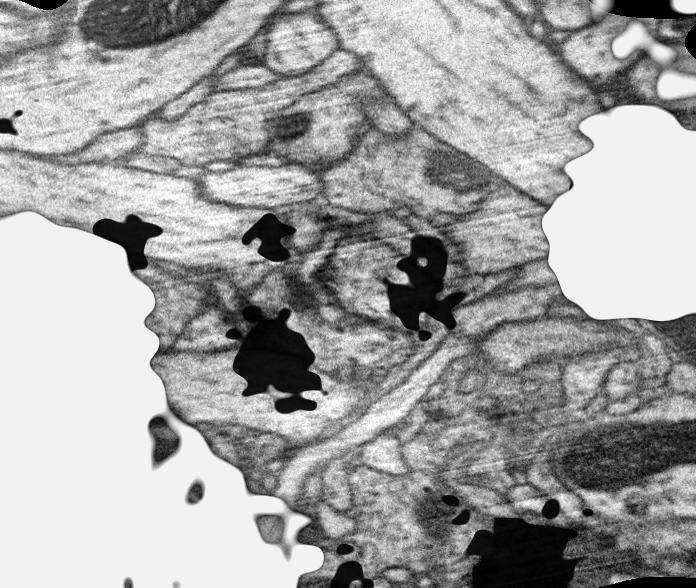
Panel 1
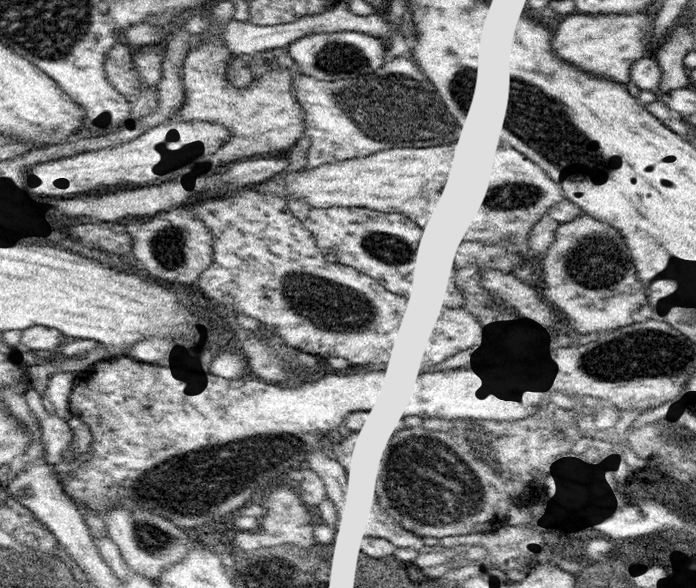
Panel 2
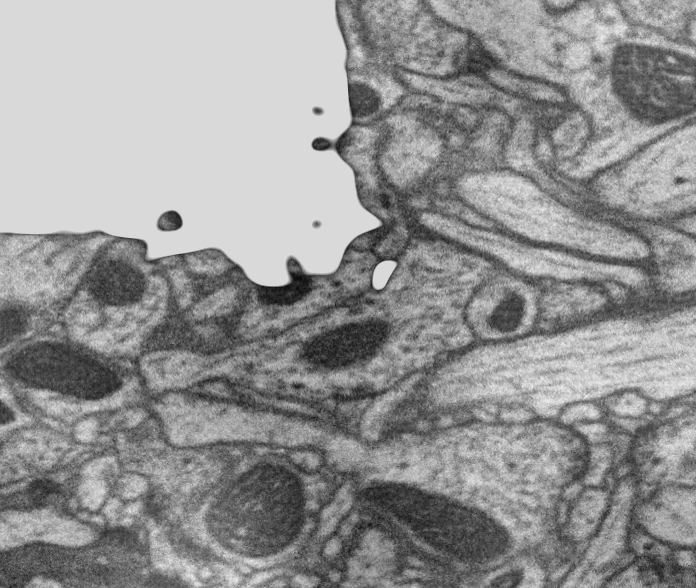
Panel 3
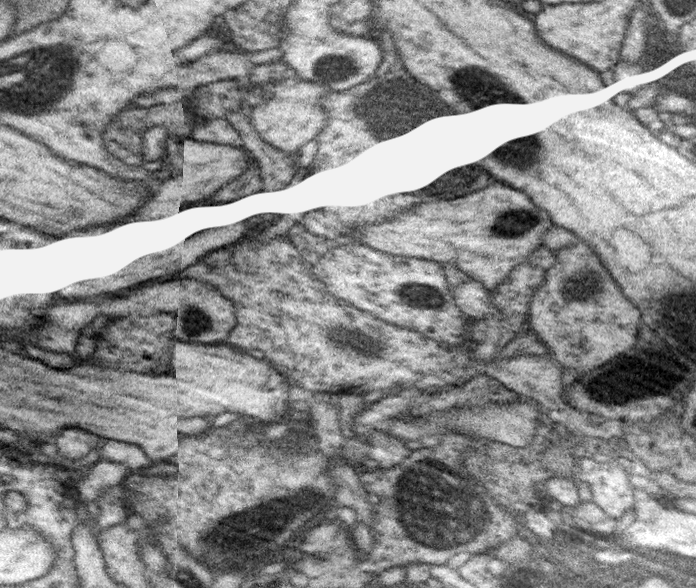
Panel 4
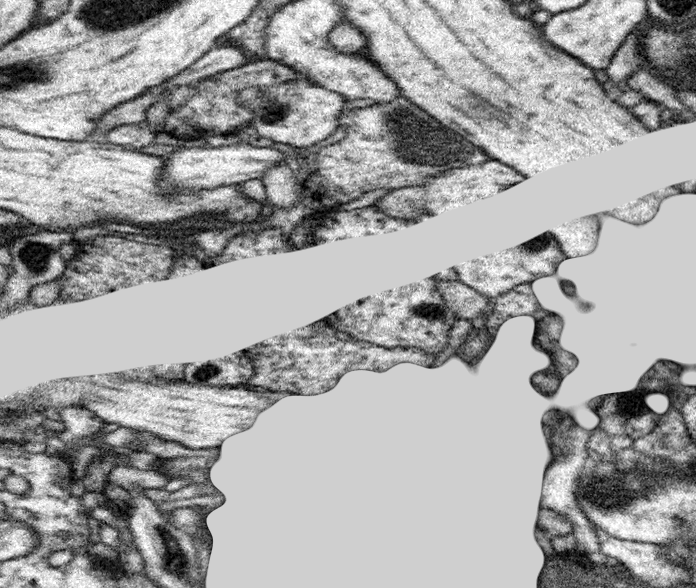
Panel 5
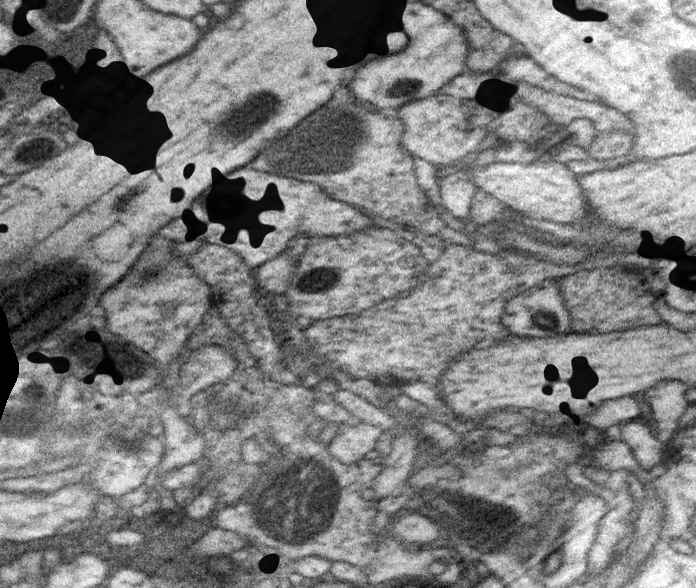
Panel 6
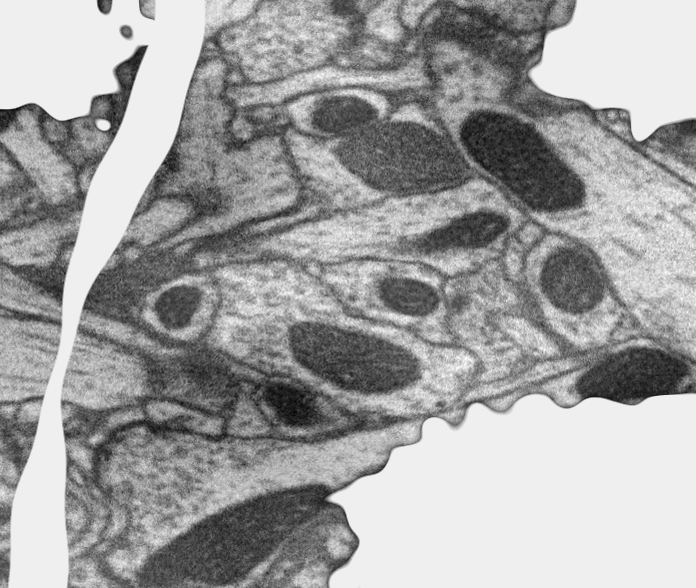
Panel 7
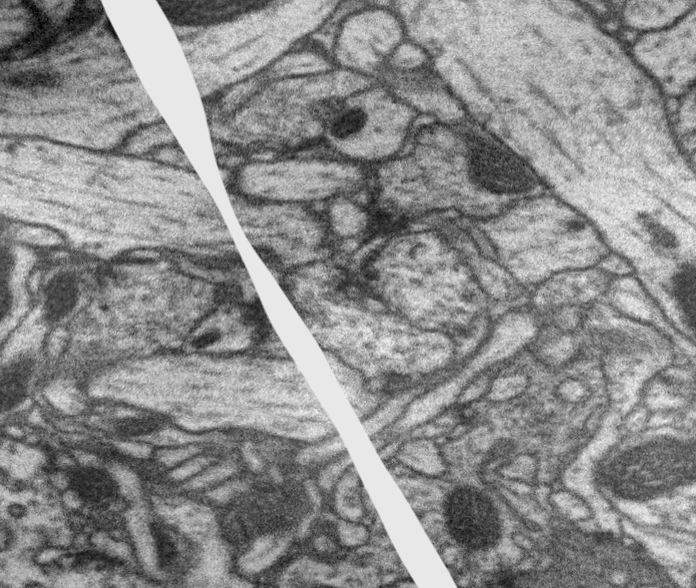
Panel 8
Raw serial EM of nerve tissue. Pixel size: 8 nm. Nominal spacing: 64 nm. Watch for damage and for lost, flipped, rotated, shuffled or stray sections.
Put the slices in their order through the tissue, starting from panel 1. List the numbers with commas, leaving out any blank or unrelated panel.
1, 8, 5, 6, 4, 3, 2, 7

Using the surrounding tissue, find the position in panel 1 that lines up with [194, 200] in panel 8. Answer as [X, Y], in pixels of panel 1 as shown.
[159, 204]

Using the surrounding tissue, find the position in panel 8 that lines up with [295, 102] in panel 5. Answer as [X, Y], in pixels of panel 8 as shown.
[362, 116]

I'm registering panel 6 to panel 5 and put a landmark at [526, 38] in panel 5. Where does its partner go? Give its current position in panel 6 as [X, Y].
[212, 41]

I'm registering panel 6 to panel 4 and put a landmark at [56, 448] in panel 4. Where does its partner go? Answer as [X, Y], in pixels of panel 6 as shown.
[687, 406]

